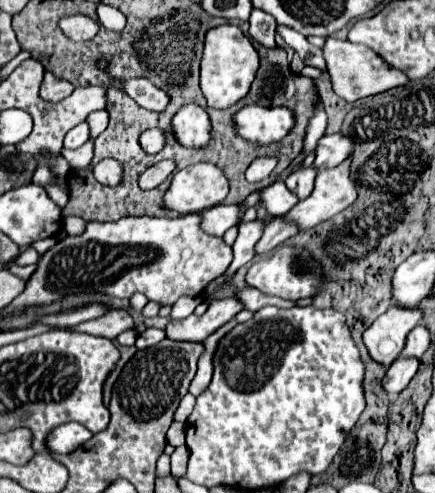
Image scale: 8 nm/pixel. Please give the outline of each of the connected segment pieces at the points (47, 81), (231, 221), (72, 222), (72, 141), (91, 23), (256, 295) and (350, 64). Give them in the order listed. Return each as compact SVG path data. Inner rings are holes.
M44 71L44 81L42 81L40 95L64 95L64 97L68 97L72 91L74 91L72 83L68 83L66 79L54 77L50 71Z
M214 205L212 209L206 209L202 215L202 223L200 227L206 233L212 233L216 237L222 237L230 227L234 227L238 223L238 213L240 213L242 205Z
M78 217L64 219L64 231L66 231L66 235L80 235L80 233L84 233L84 225L86 225L86 221L78 219Z
M82 121L80 125L76 125L74 129L70 129L70 131L66 133L64 147L68 147L68 149L78 149L78 147L84 145L88 139L90 139L90 127L88 127L86 121Z
M70 15L70 17L64 17L60 23L60 29L62 33L72 39L72 41L87 41L93 39L100 29L98 22L86 15Z
M244 287L238 291L238 301L244 305L244 309L248 311L258 311L266 305L276 305L276 307L284 307L284 309L290 309L294 307L296 303L294 301L286 301L286 299L280 299L280 297L272 297L272 295L266 295L254 287Z
M328 39L324 45L324 59L328 67L328 75L332 79L332 89L338 97L342 97L348 103L354 103L358 99L394 89L398 85L406 85L408 77L400 73L398 69L388 67L370 47L366 45L354 45L350 41L340 41L340 39Z

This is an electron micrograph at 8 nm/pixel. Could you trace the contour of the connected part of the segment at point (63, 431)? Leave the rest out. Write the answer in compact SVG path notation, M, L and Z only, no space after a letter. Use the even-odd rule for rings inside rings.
M64 423L60 425L60 429L54 429L50 435L52 437L46 439L46 445L54 453L70 453L92 437L92 433L88 433L88 429L84 429L78 423Z

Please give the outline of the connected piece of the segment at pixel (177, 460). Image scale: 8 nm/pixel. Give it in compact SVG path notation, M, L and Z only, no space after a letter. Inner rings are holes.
M176 447L172 453L172 475L174 477L182 477L186 473L186 463L188 463L188 449Z

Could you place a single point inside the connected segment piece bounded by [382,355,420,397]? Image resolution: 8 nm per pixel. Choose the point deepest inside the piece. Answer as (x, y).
(399, 374)

